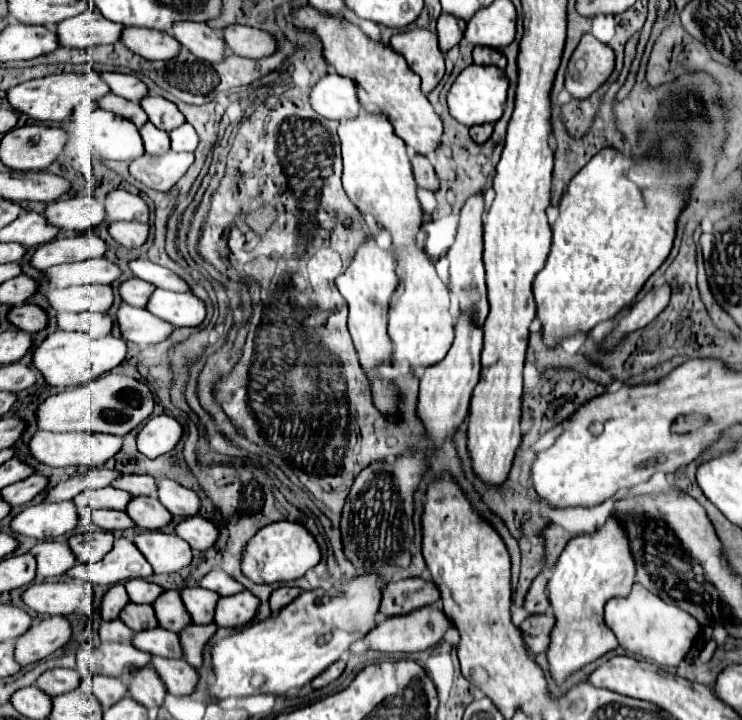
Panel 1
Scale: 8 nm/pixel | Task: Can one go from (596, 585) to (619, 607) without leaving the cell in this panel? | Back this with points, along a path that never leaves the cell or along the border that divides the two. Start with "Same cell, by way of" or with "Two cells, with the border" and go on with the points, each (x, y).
Two cells, with the border (619, 649), (617, 637), (607, 628), (604, 621), (604, 607), (611, 598), (628, 596), (633, 584), (636, 583)

